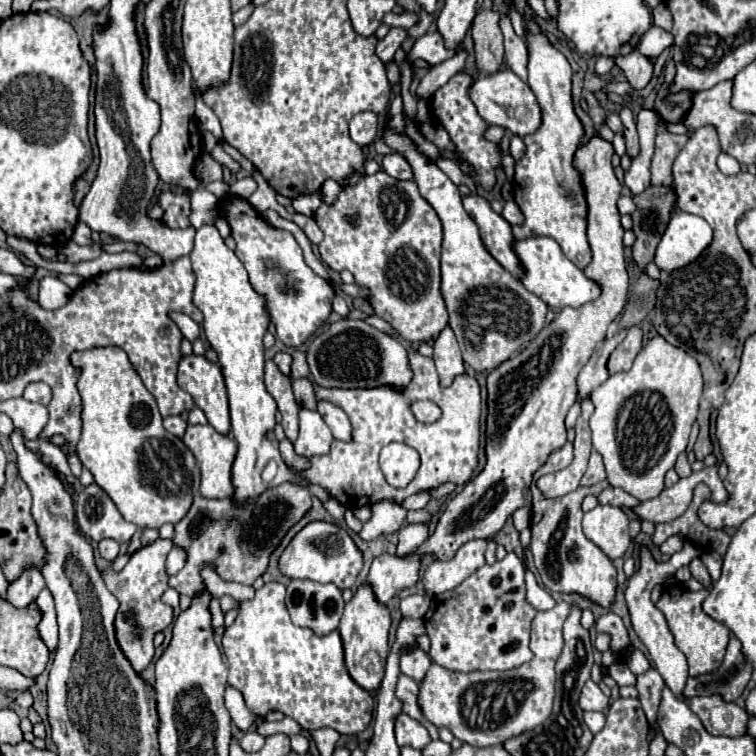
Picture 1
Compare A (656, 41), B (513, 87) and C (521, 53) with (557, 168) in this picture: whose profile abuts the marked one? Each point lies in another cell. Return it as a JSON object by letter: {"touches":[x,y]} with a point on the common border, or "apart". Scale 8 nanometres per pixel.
{"A":"apart","B":{"touches":[539,107]},"C":{"touches":[528,59]}}

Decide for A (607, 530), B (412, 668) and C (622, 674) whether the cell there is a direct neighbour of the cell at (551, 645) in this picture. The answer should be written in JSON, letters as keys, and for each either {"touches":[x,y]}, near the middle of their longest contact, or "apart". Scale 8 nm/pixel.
{"A":"apart","B":{"touches":[425,672]},"C":"apart"}

